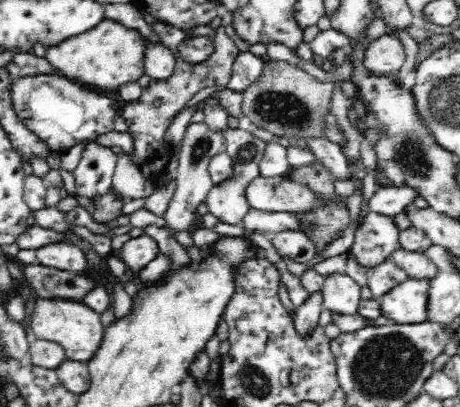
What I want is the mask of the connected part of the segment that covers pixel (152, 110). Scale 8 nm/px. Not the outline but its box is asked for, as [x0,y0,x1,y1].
[119,20,240,181]

